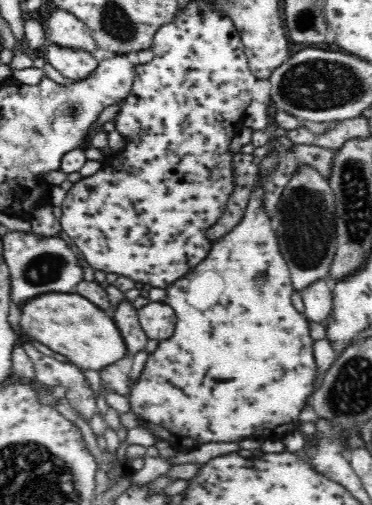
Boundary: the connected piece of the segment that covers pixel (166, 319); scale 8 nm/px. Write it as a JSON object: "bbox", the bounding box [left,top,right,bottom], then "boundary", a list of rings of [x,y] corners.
{"bbox":[137,302,177,342],"boundary":[[[150,302],[137,312],[140,325],[148,339],[160,342],[172,337],[177,317],[167,304]]]}

